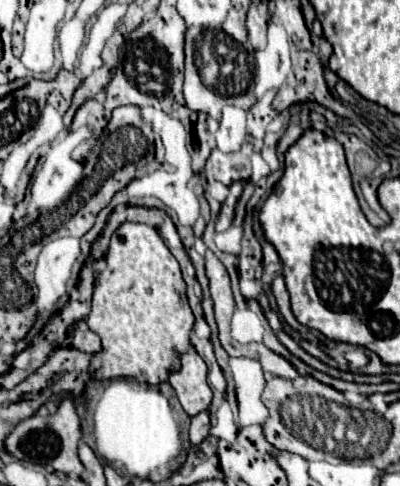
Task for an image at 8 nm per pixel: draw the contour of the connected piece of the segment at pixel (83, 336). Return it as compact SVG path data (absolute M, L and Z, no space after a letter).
M80 320L76 324L76 330L74 330L74 348L78 348L80 352L88 352L88 354L96 354L96 352L102 350L98 334L94 334L84 320Z

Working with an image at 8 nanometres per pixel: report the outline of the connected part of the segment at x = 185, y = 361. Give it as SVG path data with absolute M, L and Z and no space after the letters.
M194 348L182 354L182 368L172 372L168 382L188 416L196 416L202 410L208 410L212 402L212 390L206 382L206 364Z

